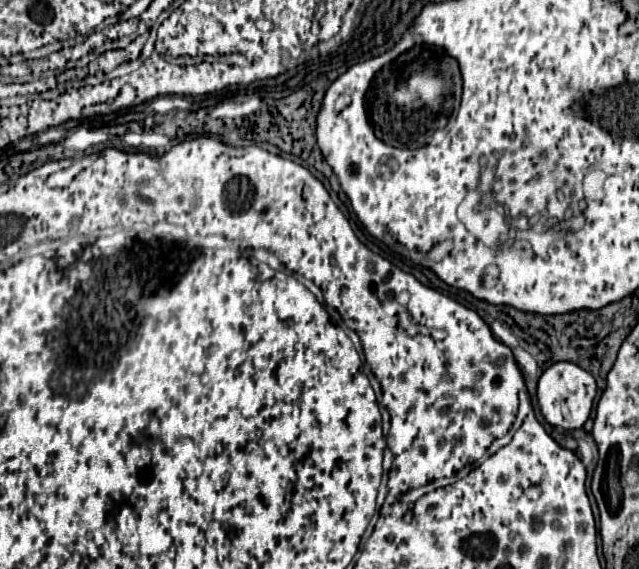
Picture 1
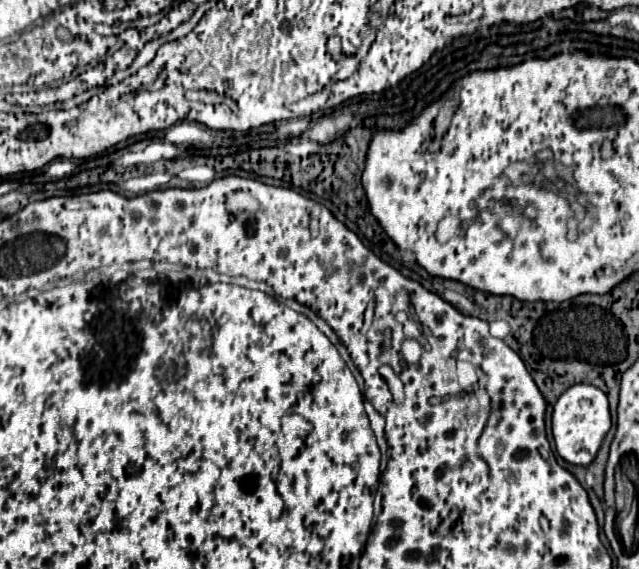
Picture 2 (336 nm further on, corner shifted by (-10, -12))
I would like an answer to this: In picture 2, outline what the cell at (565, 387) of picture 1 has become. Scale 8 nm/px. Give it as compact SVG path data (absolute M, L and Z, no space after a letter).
M575 384L565 390L553 408L553 438L557 454L575 466L589 466L611 428L609 402L603 390L591 384Z

